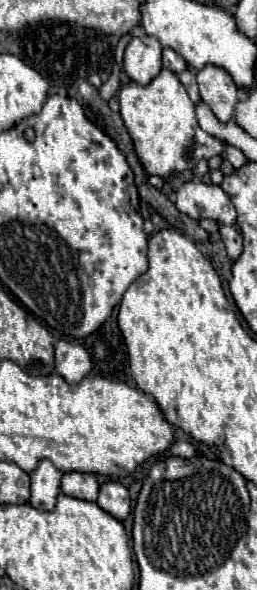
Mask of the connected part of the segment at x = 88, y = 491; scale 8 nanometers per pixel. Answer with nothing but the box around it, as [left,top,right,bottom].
[61,473,99,501]

